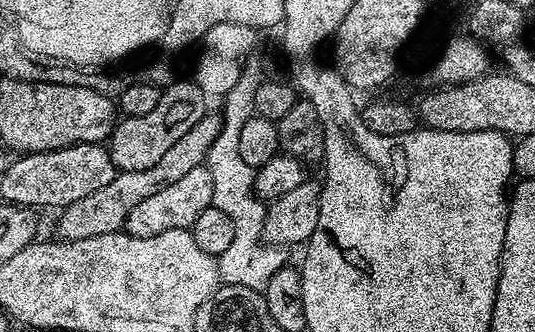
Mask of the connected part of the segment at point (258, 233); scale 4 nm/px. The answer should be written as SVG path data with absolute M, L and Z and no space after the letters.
M254 55L247 59L241 72L239 83L231 87L231 91L223 99L225 105L225 121L220 122L217 137L209 144L207 154L207 168L211 171L213 180L213 205L219 211L227 211L235 223L235 240L227 246L217 258L221 285L247 285L250 287L264 286L271 275L283 264L282 250L278 246L270 245L263 240L265 231L266 206L262 198L255 195L253 178L255 171L245 162L243 155L239 155L239 131L241 124L248 117L254 116L253 92L260 87L266 76L265 65Z

